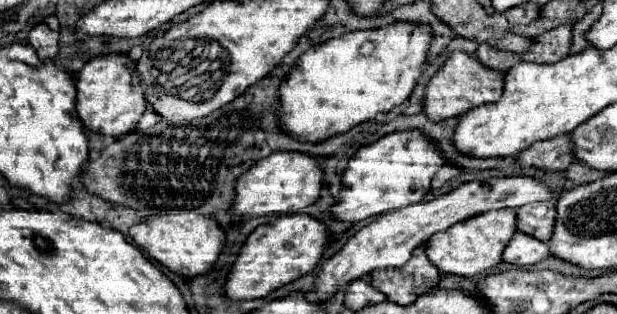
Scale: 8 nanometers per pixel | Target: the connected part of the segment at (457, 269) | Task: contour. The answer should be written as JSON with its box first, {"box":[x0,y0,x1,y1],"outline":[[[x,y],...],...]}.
{"box":[425,208,517,276],"outline":[[[505,208],[505,210],[483,212],[481,216],[473,216],[471,220],[453,224],[453,228],[439,232],[439,236],[431,236],[425,242],[425,254],[431,260],[431,264],[435,264],[443,274],[475,276],[501,262],[501,254],[503,254],[507,242],[517,232],[515,224],[517,224],[515,210]]]}

